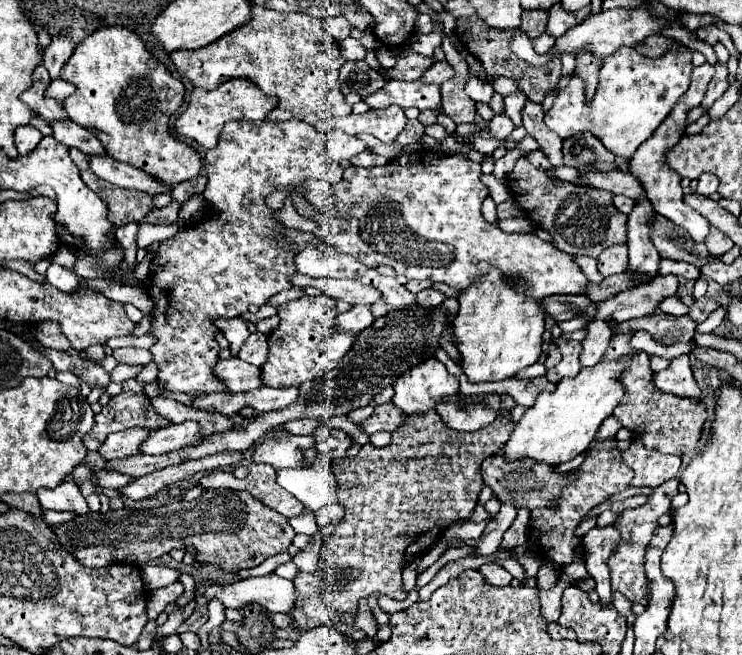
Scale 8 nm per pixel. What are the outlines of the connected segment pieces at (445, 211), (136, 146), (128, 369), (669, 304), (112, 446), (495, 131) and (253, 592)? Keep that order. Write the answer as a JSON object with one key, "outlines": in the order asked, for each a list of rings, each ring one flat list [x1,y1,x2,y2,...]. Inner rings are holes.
{"outlines":[[[419,150,407,156,397,156,385,166,349,166,343,172,343,180,335,186,323,186,319,180,307,180,307,192,303,192,303,196,319,208,319,216,315,218,319,222,319,230,315,234,337,252,351,254,369,268,385,264,409,280,439,280,455,290,469,288,471,282,487,274,487,268,497,268,507,284,513,284,535,300,553,294,583,294,587,288,587,276,571,254,559,250,553,242,541,240,533,232,507,234,483,218,481,204,489,196,489,190,479,180,479,174,481,164,471,162,465,156,443,152,423,156,423,150]],[[103,26,103,28,95,30,75,48,73,56,67,60,67,64,61,70,61,78,65,82,75,84,75,88,77,88,75,94,63,102,65,112,69,114,69,118,73,122,91,130,103,142,107,154,111,158,131,164,131,166,147,172,149,176,155,176,155,180,159,180,159,184,163,184,165,188,175,188,177,184,191,180,193,176,199,174,199,170,203,166,201,156,191,146,177,142,169,134,169,124,167,124,171,114,183,102,185,86,181,84,181,80,173,78,173,74,163,64,153,60,153,56,145,48,143,40,139,40,129,28]],[[117,364,117,368,111,372,111,382,125,382,129,378,135,378,137,374,141,372,141,366,123,366,123,364]],[[667,296,661,300,661,306,659,306,665,314,671,314,671,316,683,316,689,312,689,308,679,300,679,296]],[[137,426,137,428,123,430,123,432,115,432,115,434,107,436,107,440,103,442,103,448,99,448,99,452,107,460,135,456,141,452,141,444,157,430,159,430,159,426,157,428,139,428]],[[503,112,503,114,495,114,493,118,491,118,491,126,489,126,489,130,491,130,491,134,493,134,493,138,497,138,497,140,505,140,511,132,513,132,513,122,511,122,511,118]],[[275,572,259,576,259,578,245,578,245,580,227,584,227,586,195,584,195,600,197,600,197,596,201,596,205,602,219,600,225,608,237,608,237,610,241,610,243,604,247,604,247,602,257,602,263,608,267,608,269,612,291,612,295,608,295,602,297,602,297,590,295,590,293,582,277,576]]]}

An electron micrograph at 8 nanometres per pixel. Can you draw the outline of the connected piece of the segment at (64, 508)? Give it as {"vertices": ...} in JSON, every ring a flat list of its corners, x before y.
{"vertices":[[63,482,53,490,39,488,37,498,41,502,41,508,59,510,59,512,75,512,75,514,89,512,85,496,79,492,79,486,75,482]]}

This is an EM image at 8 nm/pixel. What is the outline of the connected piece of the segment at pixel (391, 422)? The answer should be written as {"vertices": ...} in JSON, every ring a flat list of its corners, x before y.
{"vertices":[[387,402,387,404,383,404,383,406,375,406,373,414,371,414,363,424,359,424,359,426,361,426,361,430,363,430,367,436,371,436,371,434,375,434,375,432,379,432,379,430,393,432,393,430,401,424,401,420,405,420,405,416,399,414,397,408,395,408,391,402]]}

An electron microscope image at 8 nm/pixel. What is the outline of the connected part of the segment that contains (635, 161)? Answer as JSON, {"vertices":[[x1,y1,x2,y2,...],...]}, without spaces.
{"vertices":[[705,62,701,66,695,66,693,72,691,72,691,86,685,92,683,100,679,100,679,104,675,104,675,108,671,110,671,116,667,116,667,120,657,128,657,132,653,132,653,136,639,146,639,152,635,152,635,156,631,156,631,174,639,176,639,182,643,184,643,188,645,188,645,192,647,192,647,196,649,196,653,208,655,208,655,212,665,216,665,218,669,218,673,224,681,226,691,236,691,240,695,244,705,242,705,238,709,236,711,224,699,212,695,212,693,208,687,208,683,204,683,190,681,190,681,184,679,184,681,176,677,172,671,172,671,168,667,168,667,164,663,160,663,152,667,152,667,148,675,146,677,140,685,134,687,112,701,104,711,76,713,76,713,66,711,64]]}

